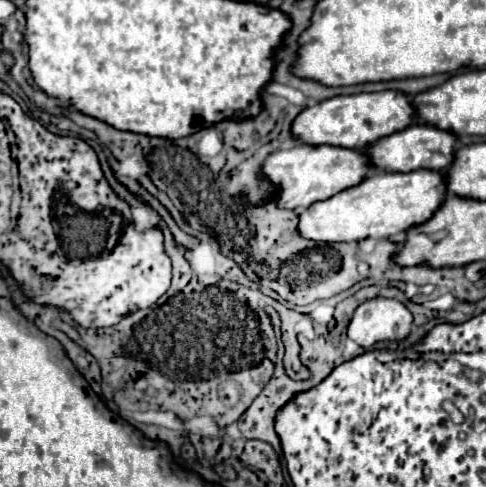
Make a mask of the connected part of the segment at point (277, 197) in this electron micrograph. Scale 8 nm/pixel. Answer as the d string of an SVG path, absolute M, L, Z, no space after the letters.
M297 144L289 150L277 150L263 162L261 174L275 186L273 202L279 208L307 208L313 202L327 200L333 194L357 186L367 174L367 158L357 150L337 146Z

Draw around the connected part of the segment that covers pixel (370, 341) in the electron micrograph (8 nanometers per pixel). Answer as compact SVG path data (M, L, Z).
M373 298L355 310L349 324L349 338L369 348L383 340L405 340L411 332L411 312L393 298Z

